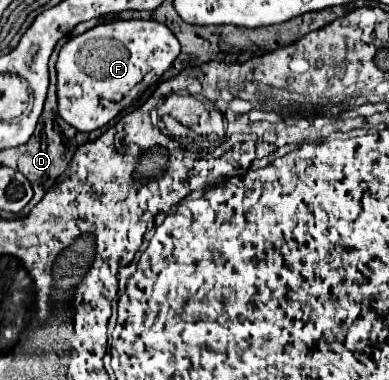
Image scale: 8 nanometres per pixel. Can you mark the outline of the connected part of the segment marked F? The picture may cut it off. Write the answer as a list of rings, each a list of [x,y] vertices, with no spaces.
[[[130,19],[106,22],[70,38],[56,60],[58,114],[78,132],[102,128],[122,112],[124,96],[148,72],[160,78],[176,60],[180,44],[168,26],[156,20]]]

